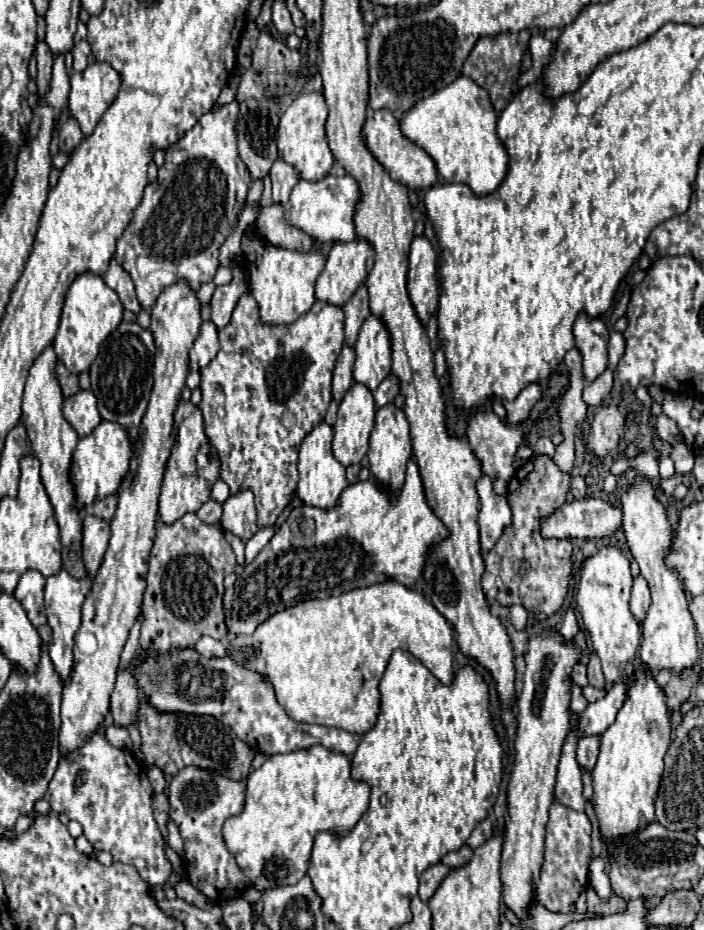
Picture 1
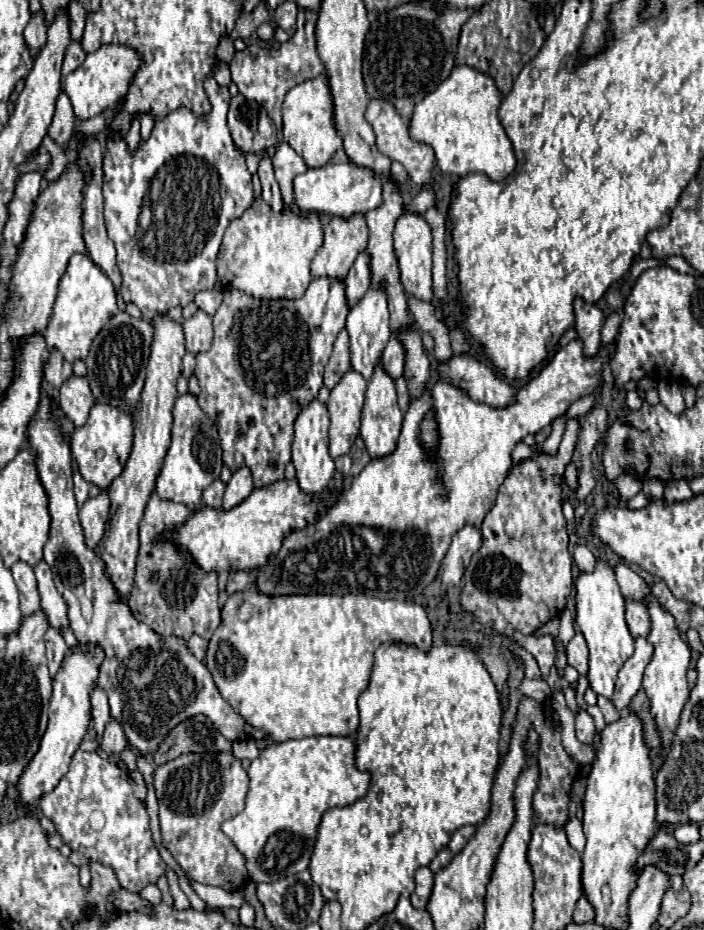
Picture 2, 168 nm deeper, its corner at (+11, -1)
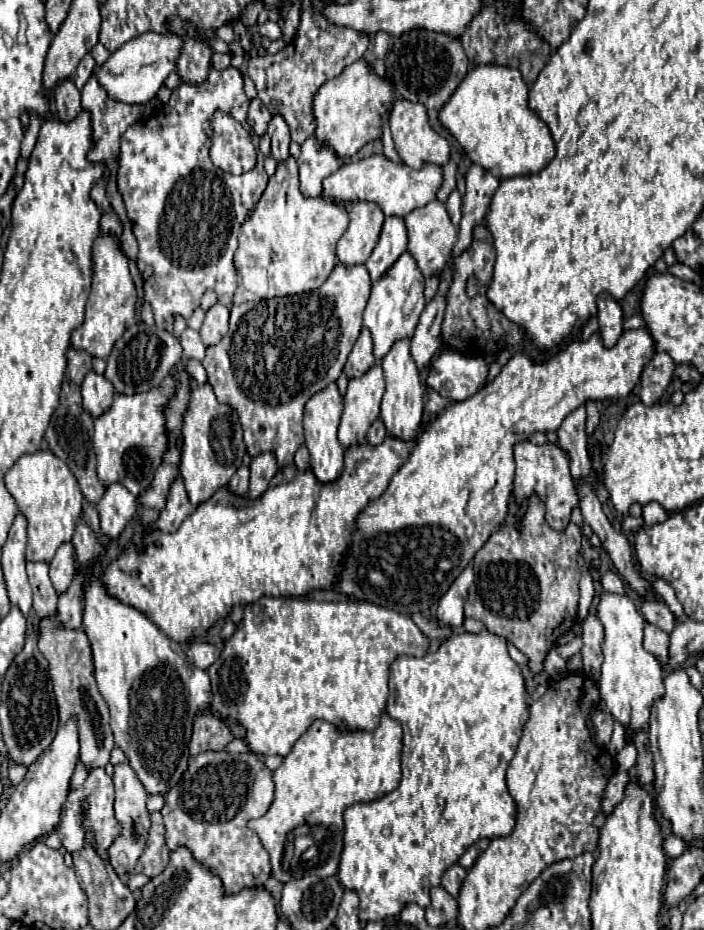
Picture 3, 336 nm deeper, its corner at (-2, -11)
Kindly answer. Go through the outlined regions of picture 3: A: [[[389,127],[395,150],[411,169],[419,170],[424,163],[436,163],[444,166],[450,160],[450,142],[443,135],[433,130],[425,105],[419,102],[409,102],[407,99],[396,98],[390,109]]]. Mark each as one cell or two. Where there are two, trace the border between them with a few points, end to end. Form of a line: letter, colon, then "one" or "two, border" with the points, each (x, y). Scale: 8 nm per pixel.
A: one

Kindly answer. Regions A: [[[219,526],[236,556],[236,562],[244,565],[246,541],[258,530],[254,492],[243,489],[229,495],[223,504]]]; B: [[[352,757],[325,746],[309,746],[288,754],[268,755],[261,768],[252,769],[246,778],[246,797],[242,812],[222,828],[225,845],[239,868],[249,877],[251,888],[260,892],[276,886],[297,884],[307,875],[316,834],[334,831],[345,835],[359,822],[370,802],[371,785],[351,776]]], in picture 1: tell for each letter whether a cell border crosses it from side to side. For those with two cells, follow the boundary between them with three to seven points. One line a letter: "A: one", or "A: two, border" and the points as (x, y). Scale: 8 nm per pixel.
A: two, border (220, 526), (229, 529), (245, 541)
B: one

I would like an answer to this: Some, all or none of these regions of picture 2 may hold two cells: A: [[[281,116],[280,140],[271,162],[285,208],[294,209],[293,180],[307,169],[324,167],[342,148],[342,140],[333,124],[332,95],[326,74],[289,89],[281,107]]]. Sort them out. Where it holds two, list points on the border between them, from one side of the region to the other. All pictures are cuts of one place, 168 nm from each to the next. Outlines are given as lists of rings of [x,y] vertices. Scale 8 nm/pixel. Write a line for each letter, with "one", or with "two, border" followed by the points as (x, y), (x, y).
A: two, border (280, 139), (287, 142), (299, 154), (307, 168)

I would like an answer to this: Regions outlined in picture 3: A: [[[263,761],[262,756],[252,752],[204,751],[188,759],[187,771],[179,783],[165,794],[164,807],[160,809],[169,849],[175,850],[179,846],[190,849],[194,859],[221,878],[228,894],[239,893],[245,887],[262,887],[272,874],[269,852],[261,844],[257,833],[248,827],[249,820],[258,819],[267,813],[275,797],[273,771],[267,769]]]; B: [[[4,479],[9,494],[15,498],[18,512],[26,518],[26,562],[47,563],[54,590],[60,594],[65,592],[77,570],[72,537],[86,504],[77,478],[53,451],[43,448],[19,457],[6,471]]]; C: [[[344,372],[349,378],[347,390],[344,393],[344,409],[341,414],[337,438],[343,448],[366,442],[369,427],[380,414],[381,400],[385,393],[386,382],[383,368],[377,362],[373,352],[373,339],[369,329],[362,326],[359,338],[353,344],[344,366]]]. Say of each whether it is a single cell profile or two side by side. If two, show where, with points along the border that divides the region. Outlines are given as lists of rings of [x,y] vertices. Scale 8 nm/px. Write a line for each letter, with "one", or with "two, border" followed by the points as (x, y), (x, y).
A: one
B: two, border (71, 540), (63, 542), (47, 563)
C: two, border (378, 362), (373, 364), (363, 374), (352, 376), (349, 379)

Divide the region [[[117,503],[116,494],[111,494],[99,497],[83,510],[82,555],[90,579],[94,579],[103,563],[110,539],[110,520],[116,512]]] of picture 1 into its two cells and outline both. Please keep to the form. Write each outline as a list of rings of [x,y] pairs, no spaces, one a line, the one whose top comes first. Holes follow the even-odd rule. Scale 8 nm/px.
[[[111,494],[105,497],[99,497],[98,500],[92,501],[91,505],[88,505],[83,510],[83,514],[90,514],[103,518],[103,520],[110,521],[117,509],[117,496]]]
[[[83,514],[82,517],[82,555],[89,578],[94,579],[103,563],[110,539],[110,521],[98,516]]]

